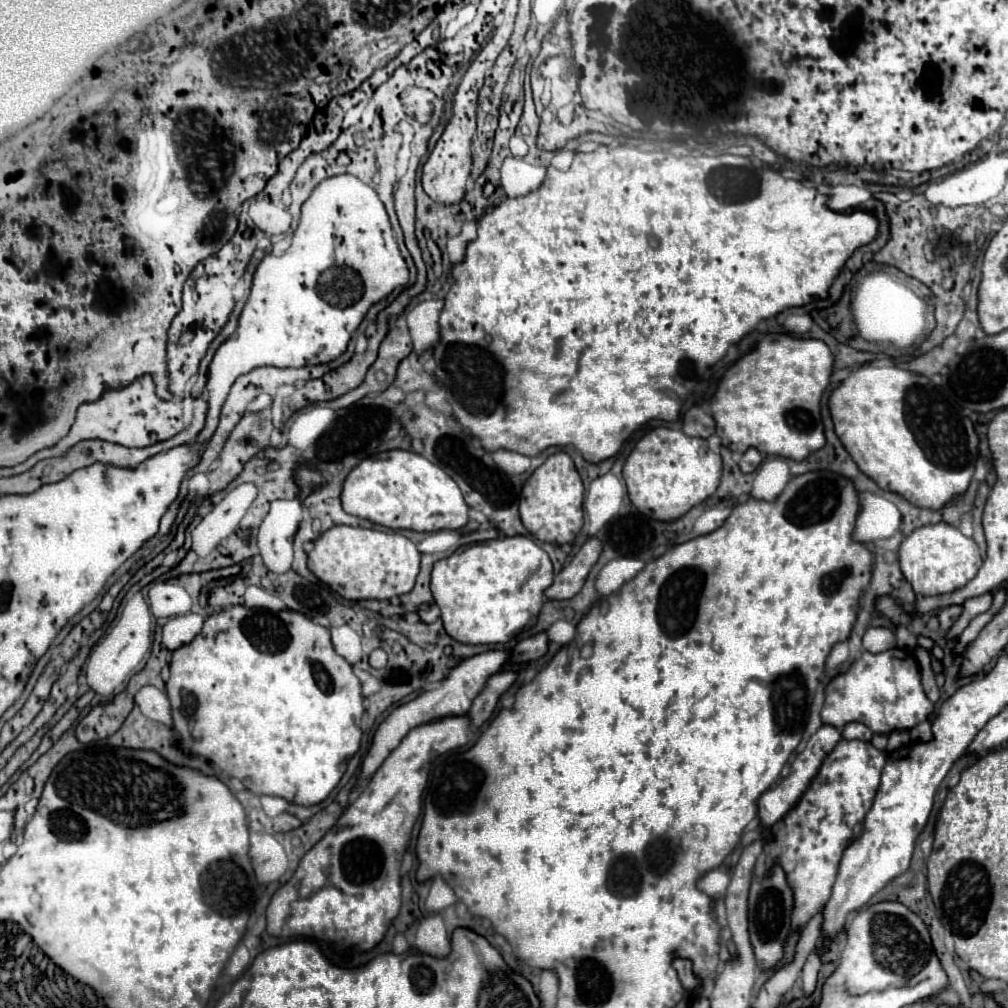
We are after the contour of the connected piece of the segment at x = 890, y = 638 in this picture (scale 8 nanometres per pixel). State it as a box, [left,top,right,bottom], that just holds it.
[862,627,896,653]

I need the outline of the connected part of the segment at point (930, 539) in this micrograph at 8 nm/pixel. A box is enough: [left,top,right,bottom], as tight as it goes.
[900,523,982,595]

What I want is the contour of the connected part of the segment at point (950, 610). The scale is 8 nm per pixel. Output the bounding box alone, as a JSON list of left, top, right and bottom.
[938,605,962,631]

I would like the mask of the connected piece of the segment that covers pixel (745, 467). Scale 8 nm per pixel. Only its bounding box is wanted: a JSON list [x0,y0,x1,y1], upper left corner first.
[740,449,762,473]

